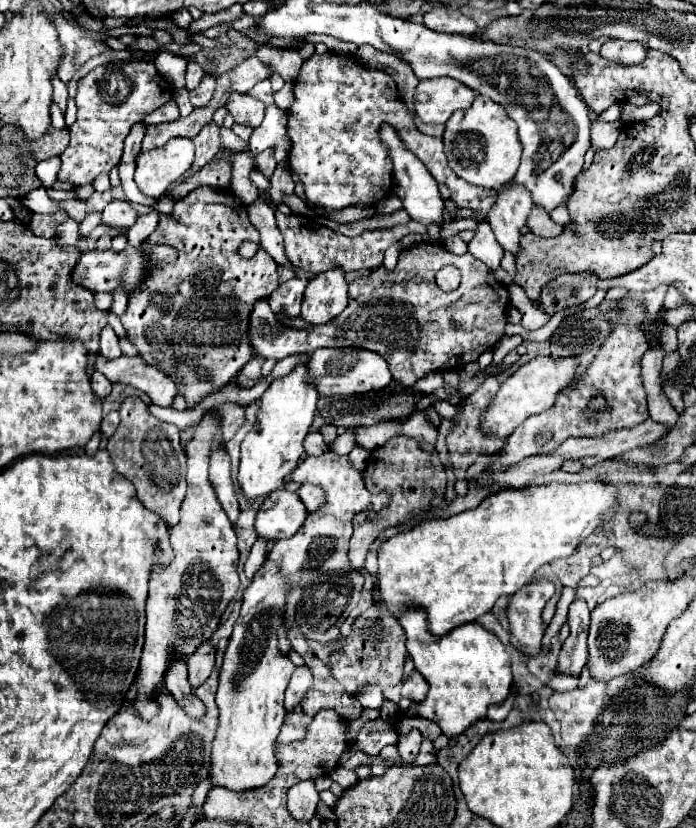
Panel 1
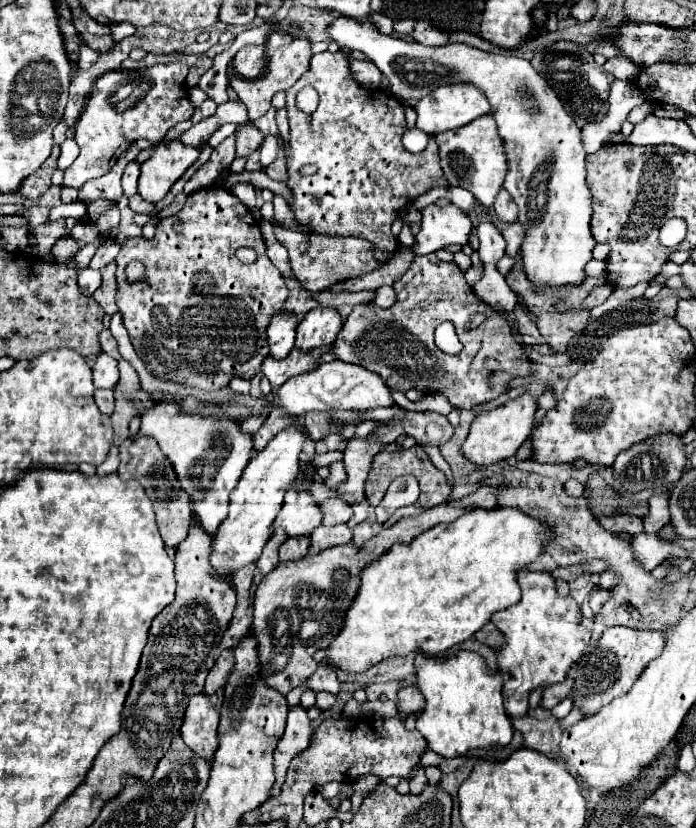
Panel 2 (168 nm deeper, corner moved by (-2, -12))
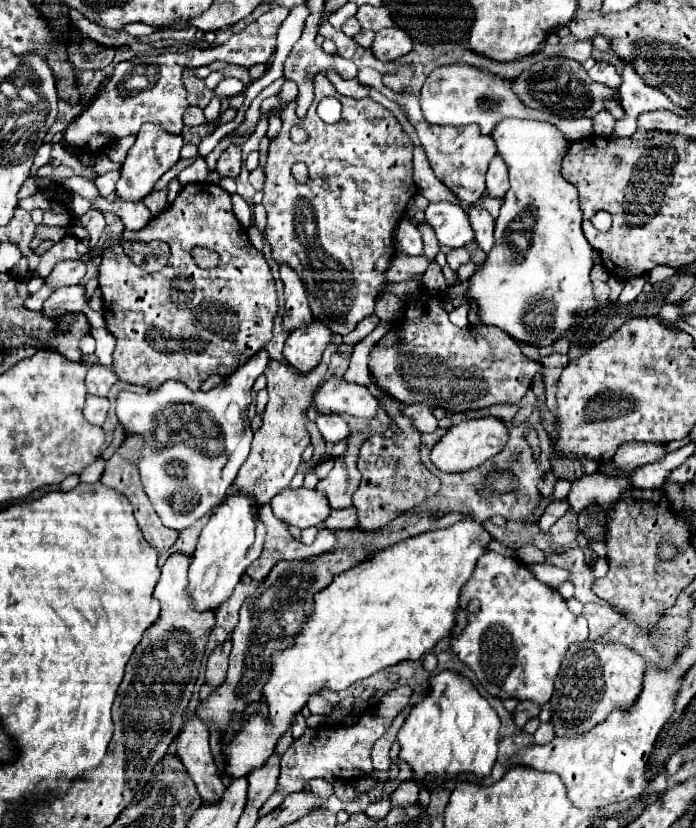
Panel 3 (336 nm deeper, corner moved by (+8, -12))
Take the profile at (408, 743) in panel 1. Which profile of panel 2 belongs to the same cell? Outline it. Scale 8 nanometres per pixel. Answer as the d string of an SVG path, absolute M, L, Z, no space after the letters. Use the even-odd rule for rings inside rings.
M417 766L417 774L415 774L415 778L409 782L409 786L411 786L411 794L419 794L419 792L425 788L425 784L427 784L425 770L423 770L423 766Z

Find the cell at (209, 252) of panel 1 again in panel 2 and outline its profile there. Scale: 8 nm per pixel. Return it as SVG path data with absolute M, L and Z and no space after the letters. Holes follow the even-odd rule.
M207 186L189 194L183 210L175 216L163 218L157 224L157 232L151 240L143 236L129 238L119 250L115 264L119 284L117 306L123 316L123 324L137 356L153 376L185 386L197 386L201 390L219 390L229 386L231 378L235 376L251 380L259 372L263 360L267 358L267 326L271 318L283 310L289 290L281 272L265 254L265 242L251 210L241 204L237 196L229 194L227 188ZM175 222L183 224L181 232L173 228ZM241 246L251 246L257 250L259 256L253 264L243 264L235 256L235 248ZM131 260L145 264L145 282L125 282L125 266ZM155 326L169 326L169 332Z

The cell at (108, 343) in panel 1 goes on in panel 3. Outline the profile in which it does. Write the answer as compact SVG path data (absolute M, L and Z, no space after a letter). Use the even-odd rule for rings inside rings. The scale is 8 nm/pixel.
M91 366L87 370L87 378L85 378L85 384L87 384L87 392L89 394L95 394L95 396L107 396L109 394L109 388L117 382L117 376L113 370L109 368L103 368L103 366Z

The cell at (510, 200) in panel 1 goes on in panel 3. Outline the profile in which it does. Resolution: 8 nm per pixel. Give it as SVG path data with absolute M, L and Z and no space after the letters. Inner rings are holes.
M495 156L489 164L489 170L487 170L487 196L503 198L507 190L509 190L507 166L499 156Z

